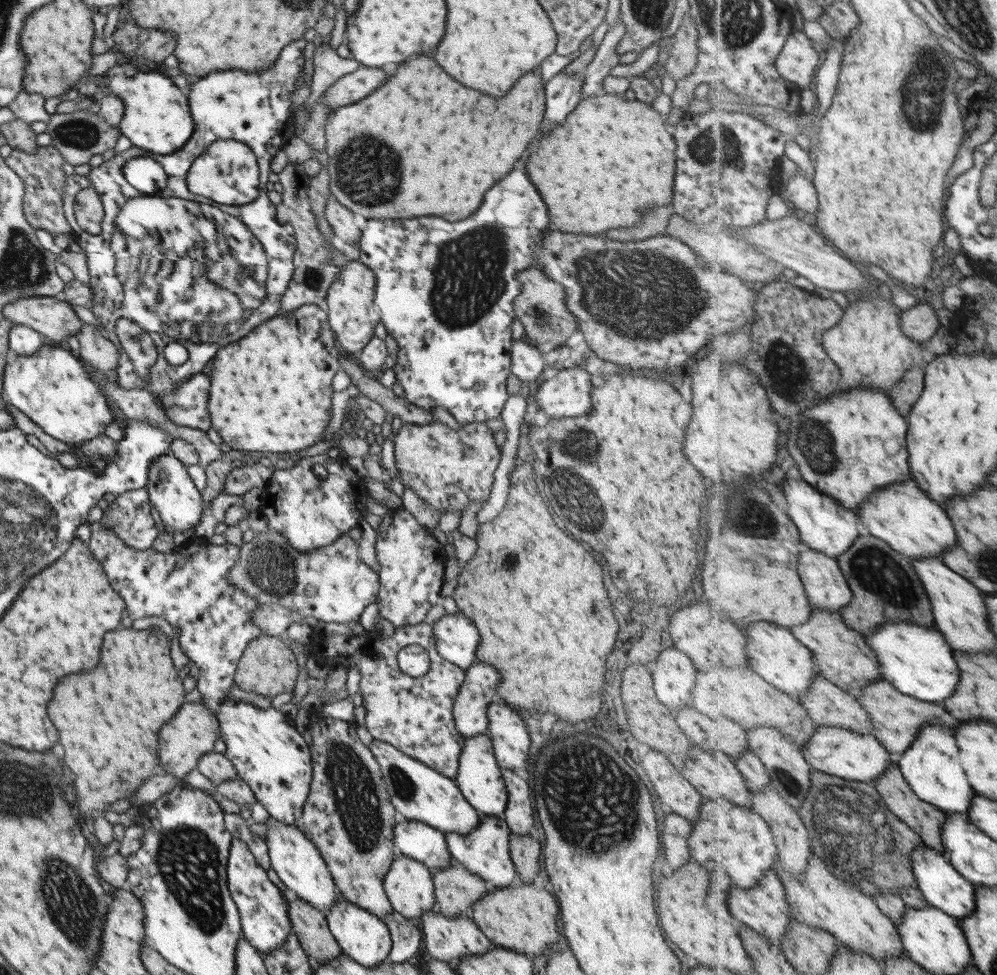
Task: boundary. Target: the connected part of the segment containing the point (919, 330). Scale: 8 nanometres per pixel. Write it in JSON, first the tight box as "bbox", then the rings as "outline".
{"bbox":[901,304,942,344],"outline":[[[917,304],[909,307],[901,313],[901,316],[903,316],[901,326],[905,330],[905,336],[920,344],[929,340],[942,326],[937,310],[932,304]]]}

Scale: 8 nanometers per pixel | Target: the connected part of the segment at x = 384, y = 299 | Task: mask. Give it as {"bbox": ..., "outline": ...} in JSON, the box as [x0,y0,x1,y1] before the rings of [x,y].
{"bbox":[358,168,549,426],"outline":[[[523,168],[513,170],[513,172],[505,174],[505,178],[497,180],[497,184],[493,184],[485,192],[483,202],[477,208],[477,212],[473,212],[473,216],[469,216],[465,220],[459,220],[459,222],[445,222],[445,220],[433,218],[433,216],[421,216],[421,218],[409,218],[409,220],[366,220],[365,228],[363,228],[358,241],[358,261],[374,273],[373,304],[379,312],[379,318],[381,324],[385,327],[386,334],[394,338],[397,343],[396,359],[388,373],[387,381],[395,381],[401,385],[404,392],[403,398],[407,402],[421,409],[429,409],[429,411],[434,410],[437,406],[445,407],[460,426],[499,417],[499,412],[503,410],[508,396],[505,389],[505,380],[507,380],[507,374],[510,372],[509,366],[511,366],[511,355],[509,355],[512,340],[511,322],[516,318],[511,302],[521,292],[521,283],[517,281],[515,276],[529,267],[537,269],[537,263],[533,259],[533,252],[541,248],[543,236],[547,232],[547,226],[549,226],[549,218],[547,218],[545,204],[541,202],[537,190],[529,182],[529,178],[527,178]]]}

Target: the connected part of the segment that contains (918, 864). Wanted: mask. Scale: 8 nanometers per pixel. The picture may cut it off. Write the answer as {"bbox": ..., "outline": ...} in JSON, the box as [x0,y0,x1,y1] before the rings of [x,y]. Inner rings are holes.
{"bbox":[912,846,977,920],"outline":[[[919,846],[913,852],[912,863],[918,886],[931,905],[941,908],[943,912],[949,913],[949,916],[954,916],[958,920],[963,920],[965,916],[971,916],[977,910],[977,886],[967,880],[952,865],[947,854],[937,852],[931,846]]]}

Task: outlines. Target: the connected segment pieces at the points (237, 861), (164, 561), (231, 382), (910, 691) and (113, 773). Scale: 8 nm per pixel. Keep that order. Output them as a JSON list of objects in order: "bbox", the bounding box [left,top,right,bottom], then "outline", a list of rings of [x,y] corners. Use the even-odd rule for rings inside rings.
[{"bbox":[226,838,292,955],"outline":[[[236,838],[230,841],[226,862],[226,885],[238,912],[241,934],[260,955],[265,955],[265,952],[281,946],[287,934],[292,932],[286,906],[291,894],[287,894],[286,900],[283,901],[279,893],[281,890],[269,881],[265,869],[257,864],[255,857],[249,852],[249,847]]]},{"bbox":[86,522,263,714],"outline":[[[100,522],[86,523],[91,535],[87,542],[89,553],[101,563],[109,585],[123,599],[125,613],[128,614],[129,619],[134,621],[156,616],[165,620],[170,627],[177,629],[177,640],[181,652],[198,668],[195,687],[201,694],[201,703],[217,714],[215,709],[234,684],[237,661],[245,650],[247,642],[263,634],[263,631],[252,622],[252,615],[261,605],[259,601],[235,589],[235,585],[227,581],[231,566],[239,559],[240,548],[227,543],[223,546],[215,546],[205,540],[190,540],[170,554],[159,554],[153,549],[133,551],[125,547],[111,530],[103,528]]]},{"bbox":[207,304,339,454],"outline":[[[305,304],[283,315],[275,315],[253,328],[253,330],[251,330],[249,334],[245,334],[243,338],[239,338],[239,340],[235,340],[235,342],[231,342],[225,346],[220,346],[217,352],[215,352],[215,356],[211,358],[213,360],[211,374],[207,376],[209,377],[207,411],[209,411],[211,428],[219,434],[222,442],[230,446],[233,450],[239,449],[268,454],[275,452],[290,454],[303,448],[309,448],[309,446],[315,444],[315,442],[319,442],[319,440],[323,438],[325,426],[327,426],[329,420],[331,420],[331,394],[333,394],[333,389],[331,389],[331,378],[333,378],[335,372],[339,370],[339,357],[337,356],[339,356],[339,352],[335,350],[334,334],[328,324],[326,312],[313,304]]]},{"bbox":[866,623,961,702],"outline":[[[885,623],[866,640],[879,657],[879,668],[885,668],[885,678],[906,695],[925,702],[943,702],[955,694],[961,670],[953,658],[953,650],[941,630],[923,628],[909,623]]]},{"bbox":[47,629,185,821],"outline":[[[150,629],[113,630],[103,636],[101,666],[87,674],[67,676],[57,684],[47,716],[59,732],[59,744],[65,752],[65,764],[75,776],[75,792],[80,815],[88,821],[93,812],[105,812],[115,800],[127,799],[145,778],[158,773],[157,730],[185,702],[185,691],[169,657],[169,638]]]}]

